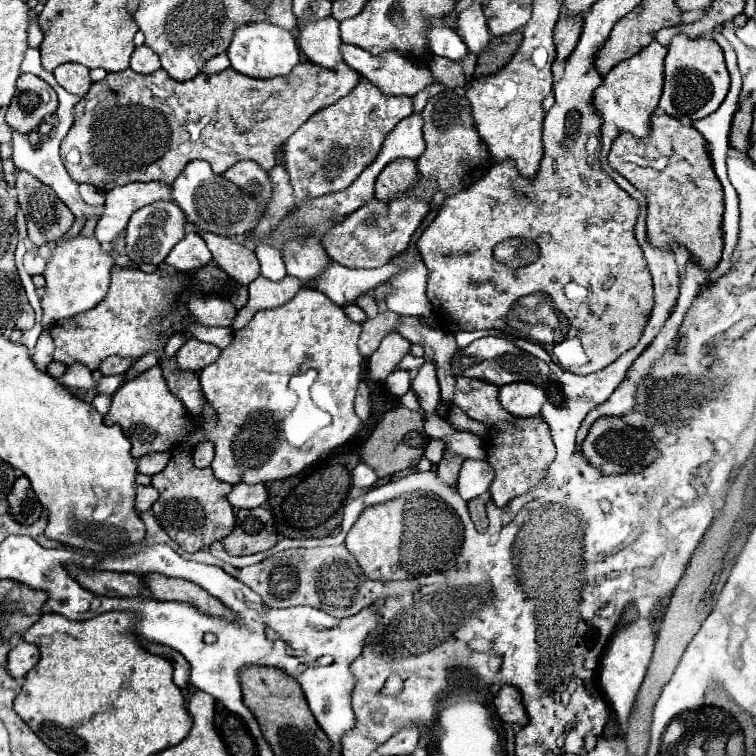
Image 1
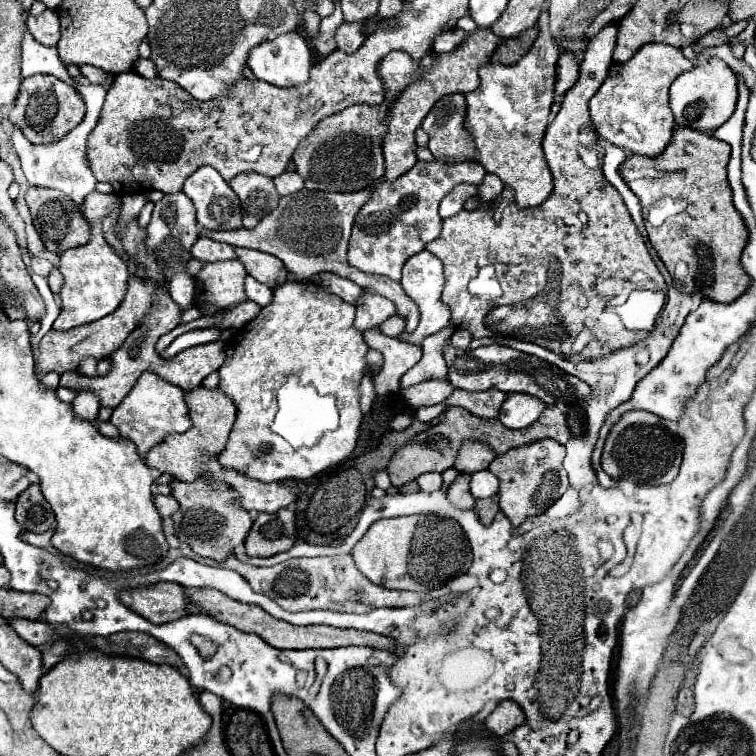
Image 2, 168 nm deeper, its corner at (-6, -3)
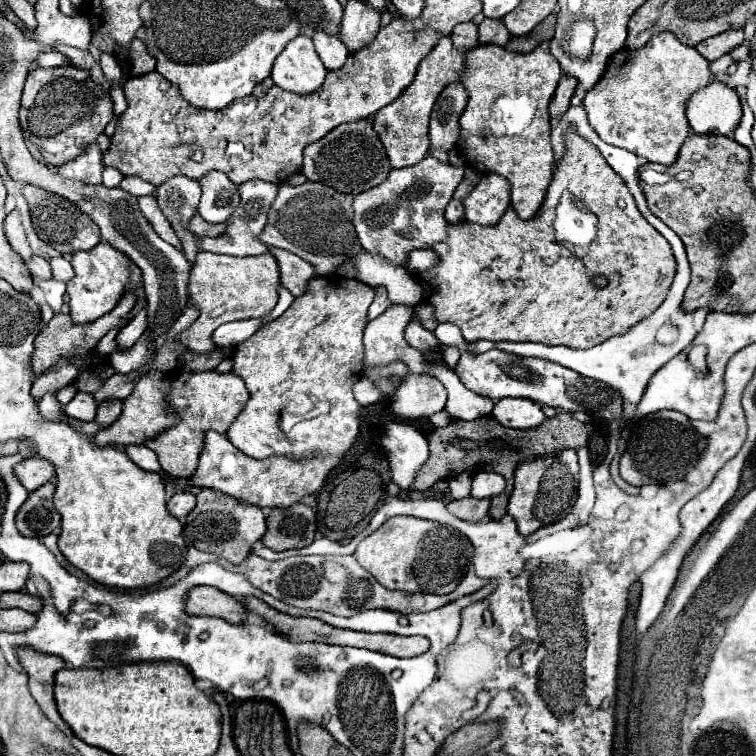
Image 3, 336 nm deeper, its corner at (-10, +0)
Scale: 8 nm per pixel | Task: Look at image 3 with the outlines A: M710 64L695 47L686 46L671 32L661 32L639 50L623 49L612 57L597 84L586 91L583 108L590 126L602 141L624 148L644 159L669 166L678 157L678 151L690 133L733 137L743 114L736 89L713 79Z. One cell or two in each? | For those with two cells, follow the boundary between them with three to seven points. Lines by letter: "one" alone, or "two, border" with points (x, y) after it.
A: two, border (713, 80), (699, 87), (685, 102), (684, 115), (692, 131)

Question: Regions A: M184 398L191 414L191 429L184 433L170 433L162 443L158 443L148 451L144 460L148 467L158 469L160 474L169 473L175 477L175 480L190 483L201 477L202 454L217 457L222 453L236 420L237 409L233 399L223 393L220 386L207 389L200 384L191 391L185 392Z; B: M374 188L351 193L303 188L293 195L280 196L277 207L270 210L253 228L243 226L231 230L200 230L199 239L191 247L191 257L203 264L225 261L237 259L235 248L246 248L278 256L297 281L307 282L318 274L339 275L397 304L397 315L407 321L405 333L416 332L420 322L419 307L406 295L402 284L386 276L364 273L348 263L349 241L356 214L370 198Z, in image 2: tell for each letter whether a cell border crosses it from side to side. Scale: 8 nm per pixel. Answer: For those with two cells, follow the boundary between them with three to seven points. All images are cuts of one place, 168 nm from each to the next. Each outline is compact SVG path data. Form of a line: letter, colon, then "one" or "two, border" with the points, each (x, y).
A: one
B: two, border (200, 235), (204, 234), (211, 239), (229, 243), (234, 248)

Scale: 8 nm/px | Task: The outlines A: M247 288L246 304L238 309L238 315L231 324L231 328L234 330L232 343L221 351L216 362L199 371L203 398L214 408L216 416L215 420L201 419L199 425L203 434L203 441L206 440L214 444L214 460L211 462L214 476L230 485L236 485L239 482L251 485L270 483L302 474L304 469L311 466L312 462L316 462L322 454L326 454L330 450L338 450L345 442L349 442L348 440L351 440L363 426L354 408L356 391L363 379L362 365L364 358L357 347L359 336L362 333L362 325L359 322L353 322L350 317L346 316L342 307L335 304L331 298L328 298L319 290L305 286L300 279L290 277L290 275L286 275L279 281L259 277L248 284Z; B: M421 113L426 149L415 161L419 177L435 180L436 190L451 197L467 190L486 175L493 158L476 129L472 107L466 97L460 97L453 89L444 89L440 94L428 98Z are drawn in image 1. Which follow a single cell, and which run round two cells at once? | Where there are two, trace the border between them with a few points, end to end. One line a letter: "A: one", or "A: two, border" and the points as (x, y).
A: two, border (306, 286), (302, 287), (288, 301), (275, 307), (258, 310), (242, 327), (234, 331)
B: one

